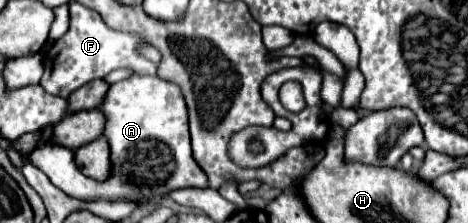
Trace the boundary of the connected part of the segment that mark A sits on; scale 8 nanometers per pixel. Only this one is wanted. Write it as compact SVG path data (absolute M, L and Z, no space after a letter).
M134 74L122 82L110 86L100 110L106 114L104 136L112 150L112 174L106 182L94 182L84 176L68 148L47 143L38 144L30 154L32 164L43 171L52 184L64 194L80 200L152 200L178 188L206 188L206 174L192 158L190 134L188 134L188 108L182 98L182 90L174 82L166 82L158 76Z

